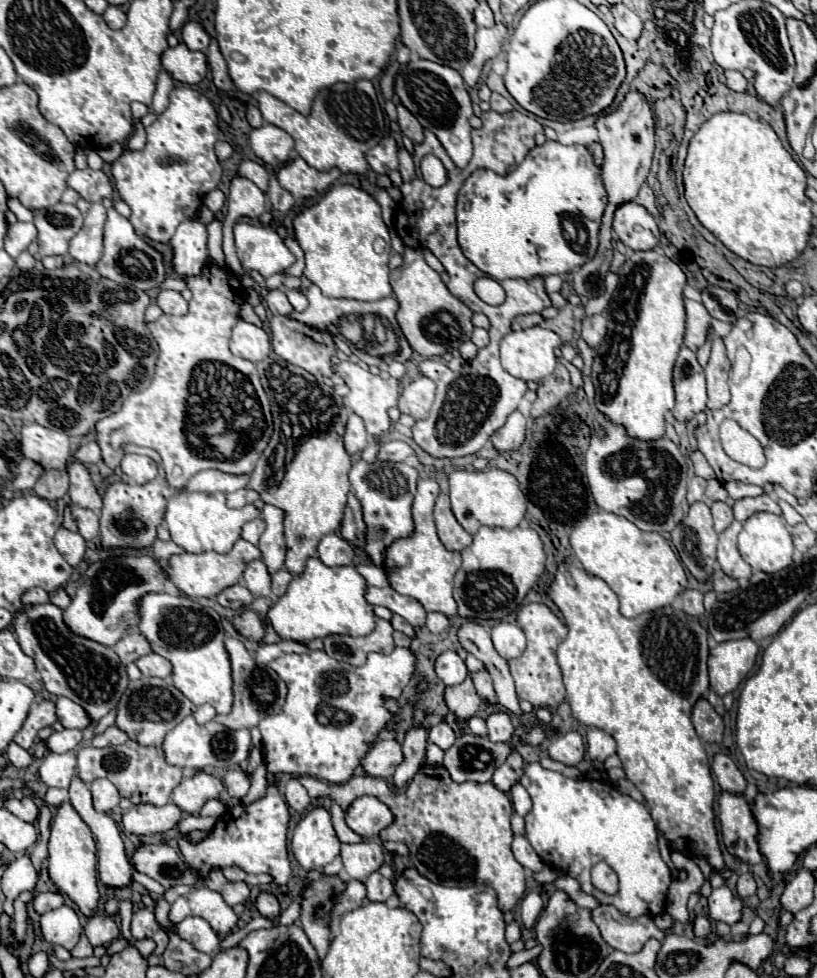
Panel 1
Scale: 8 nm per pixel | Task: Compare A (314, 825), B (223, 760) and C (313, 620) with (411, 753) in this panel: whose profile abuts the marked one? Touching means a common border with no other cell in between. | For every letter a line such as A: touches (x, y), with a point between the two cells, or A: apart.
A: apart
B: apart
C: apart

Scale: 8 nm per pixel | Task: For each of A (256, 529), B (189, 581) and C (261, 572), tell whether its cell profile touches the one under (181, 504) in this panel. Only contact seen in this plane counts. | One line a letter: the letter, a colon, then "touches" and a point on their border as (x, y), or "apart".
A: touches (247, 522)
B: touches (213, 550)
C: apart

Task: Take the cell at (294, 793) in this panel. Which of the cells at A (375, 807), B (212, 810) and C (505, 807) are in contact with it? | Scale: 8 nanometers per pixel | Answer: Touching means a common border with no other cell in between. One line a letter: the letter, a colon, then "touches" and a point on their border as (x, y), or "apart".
A: apart
B: apart
C: touches (305, 788)

